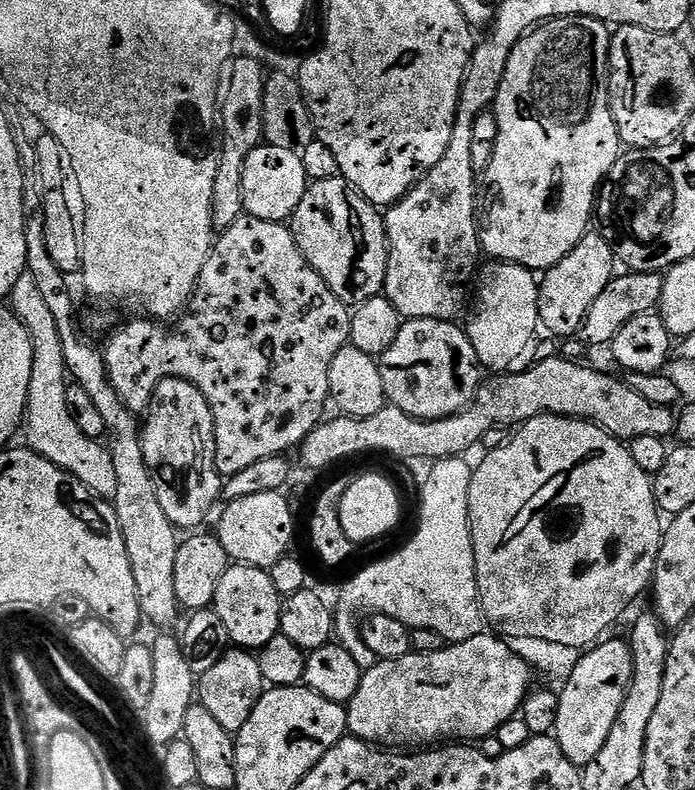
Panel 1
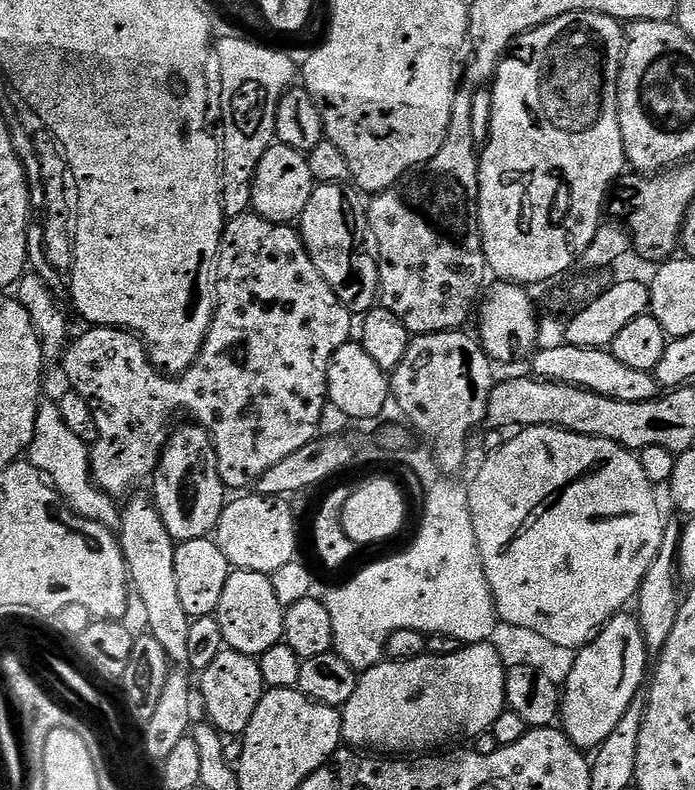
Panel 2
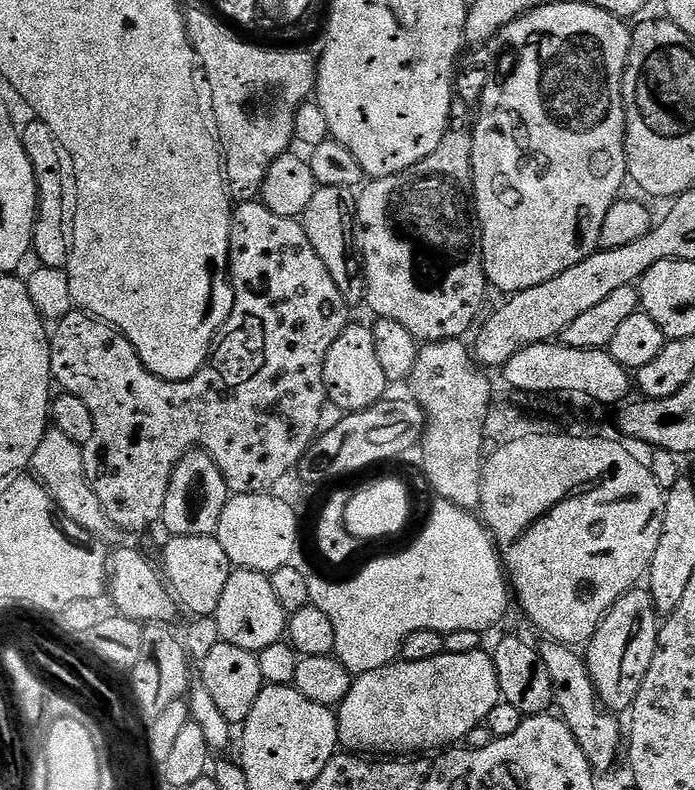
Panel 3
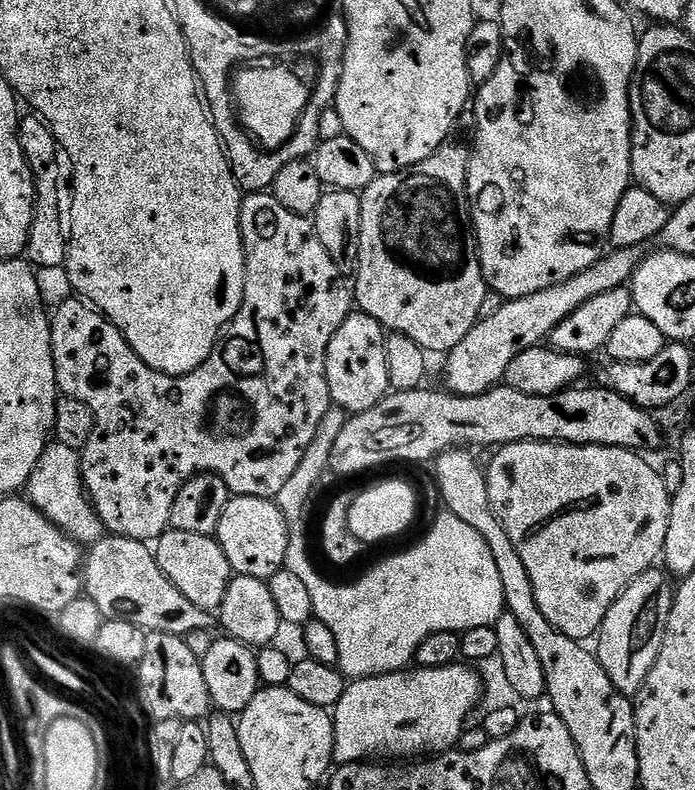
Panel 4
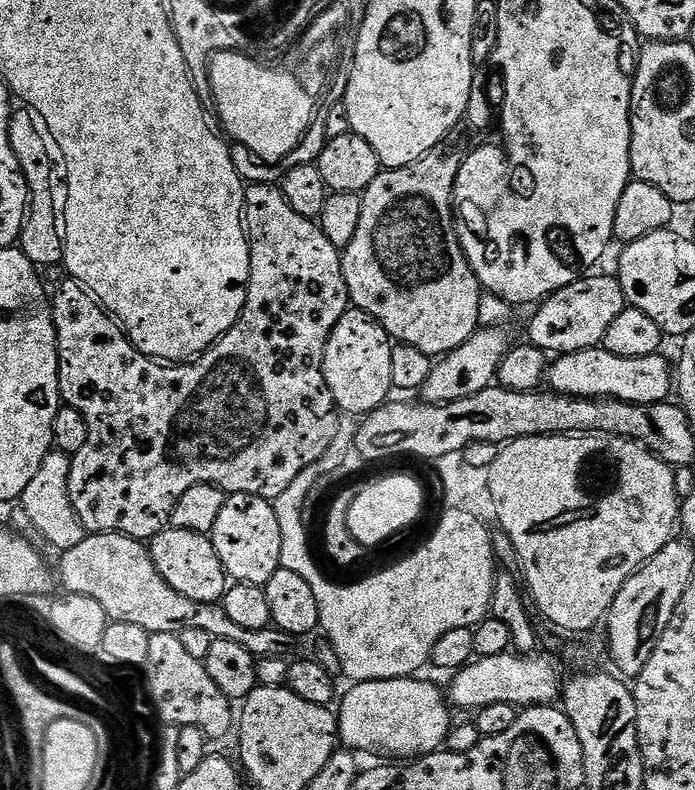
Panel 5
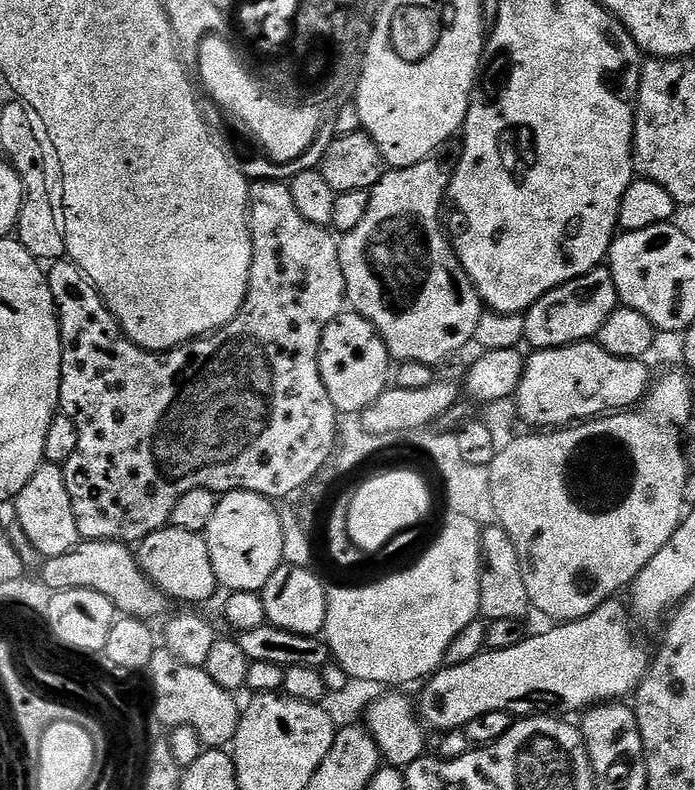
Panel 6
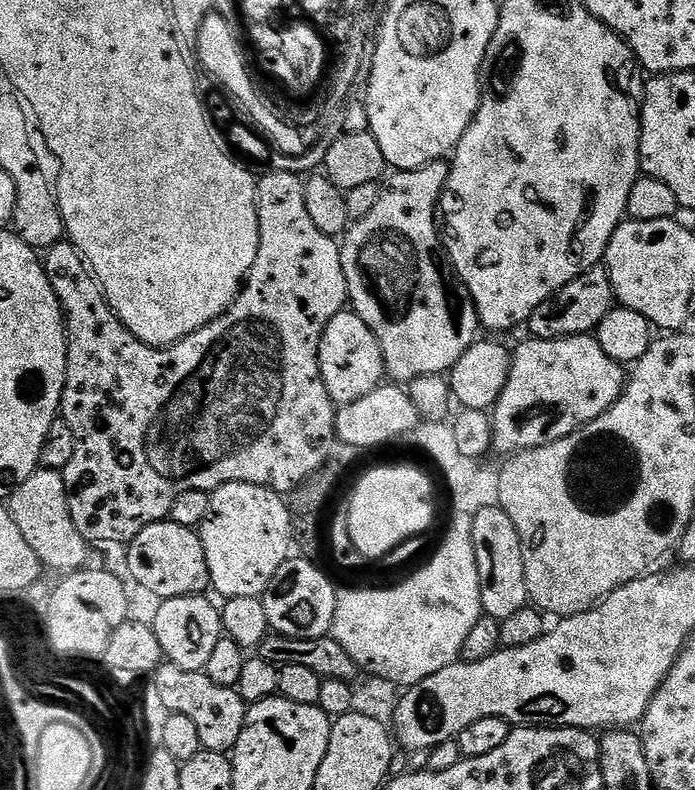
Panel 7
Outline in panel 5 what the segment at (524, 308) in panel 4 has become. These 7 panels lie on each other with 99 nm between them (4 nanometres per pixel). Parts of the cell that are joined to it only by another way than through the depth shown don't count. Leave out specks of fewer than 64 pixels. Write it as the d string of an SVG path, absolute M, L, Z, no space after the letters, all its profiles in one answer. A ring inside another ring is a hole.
M481 327L462 346L453 352L439 357L430 370L430 378L426 378L422 389L422 400L426 404L449 404L462 398L470 398L482 390L493 387L500 371L500 363L504 360L510 347L508 336L496 328Z

